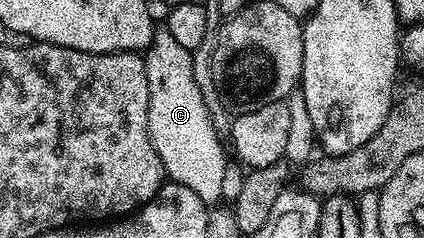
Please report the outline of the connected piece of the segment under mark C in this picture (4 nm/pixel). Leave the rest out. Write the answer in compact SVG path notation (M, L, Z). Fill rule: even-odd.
M179 41L150 44L144 52L145 72L149 82L149 135L172 182L191 189L207 205L222 198L224 169L227 164L221 148L222 136L209 118L192 72L193 52L183 49Z

